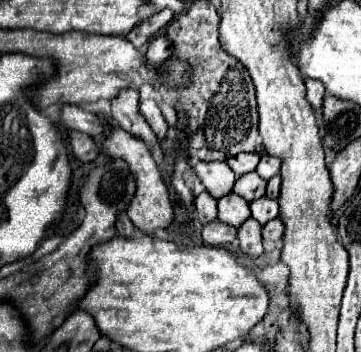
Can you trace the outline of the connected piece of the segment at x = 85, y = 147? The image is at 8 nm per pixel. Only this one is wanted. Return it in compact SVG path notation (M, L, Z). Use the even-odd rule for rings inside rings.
M77 131L69 133L69 147L71 147L71 153L75 155L75 159L81 163L93 161L99 153L99 147L95 145L95 141L89 135L77 133Z

